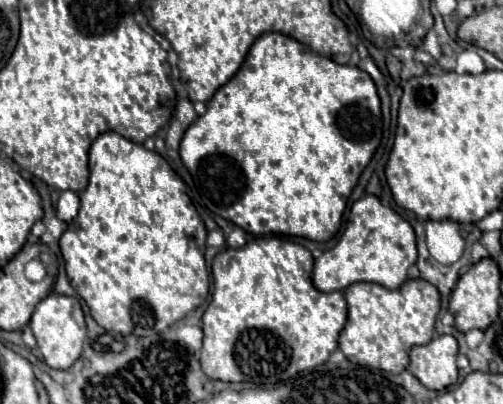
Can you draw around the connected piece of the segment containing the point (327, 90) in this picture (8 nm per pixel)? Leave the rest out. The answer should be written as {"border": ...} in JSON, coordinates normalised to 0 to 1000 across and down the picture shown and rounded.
{"border":[[[529,82],[529,87],[521,87],[521,92],[513,92],[509,97],[509,106],[497,116],[497,131],[493,131],[493,141],[489,141],[489,151],[481,156],[481,166],[477,166],[477,176],[445,210],[445,215],[437,215],[433,225],[429,225],[429,235],[410,255],[414,260],[414,275],[402,285],[402,290],[394,290],[378,314],[374,314],[374,324],[366,329],[366,339],[362,339],[362,354],[358,354],[358,389],[362,389],[362,403],[370,408],[370,418],[374,418],[374,408],[378,408],[378,433],[386,438],[386,448],[390,448],[390,458],[394,458],[394,473],[398,473],[398,483],[402,483],[402,498],[406,498],[406,507],[421,522],[421,527],[429,527],[429,532],[437,532],[437,537],[445,537],[445,542],[453,542],[453,547],[461,547],[465,557],[473,557],[473,562],[481,562],[489,577],[497,577],[497,582],[533,582],[533,577],[557,577],[557,582],[573,584],[573,587],[608,587],[608,592],[620,592],[620,597],[652,597],[652,592],[660,592],[668,577],[672,577],[682,542],[682,527],[688,517],[688,493],[696,488],[696,478],[700,478],[700,468],[704,468],[704,458],[712,453],[712,438],[716,438],[716,428],[724,423],[724,413],[736,403],[736,394],[740,394],[740,384],[744,384],[744,374],[751,369],[751,359],[755,359],[755,344],[759,344],[759,280],[755,280],[755,240],[751,240],[751,225],[748,225],[748,210],[744,210],[744,200],[740,200],[740,191],[728,181],[728,176],[720,176],[720,171],[712,171],[712,166],[700,166],[700,161],[676,161],[676,156],[664,156],[660,146],[652,146],[652,141],[640,141],[640,136],[632,136],[632,131],[624,131],[616,116],[608,116],[608,111],[600,111],[600,106],[592,106],[588,97],[581,97],[581,92],[573,92],[573,87],[561,87],[561,82]]]}

